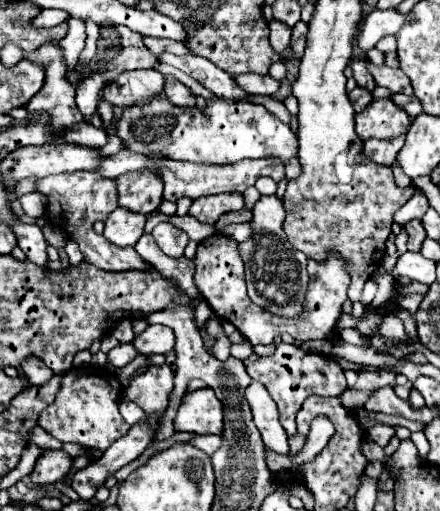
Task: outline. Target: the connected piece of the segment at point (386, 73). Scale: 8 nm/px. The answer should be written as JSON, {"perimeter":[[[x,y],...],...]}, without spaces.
{"perimeter":[[[365,56],[365,62],[367,62],[367,70],[375,78],[377,86],[385,86],[391,92],[401,92],[401,94],[413,96],[411,82],[407,80],[407,76],[399,68],[389,68],[385,64],[383,66],[373,66],[373,62],[369,62],[367,56]]]}

